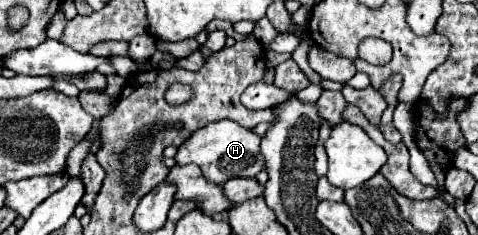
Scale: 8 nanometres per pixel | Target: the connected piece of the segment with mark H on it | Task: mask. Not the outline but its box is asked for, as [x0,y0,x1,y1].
[175,120,263,184]

